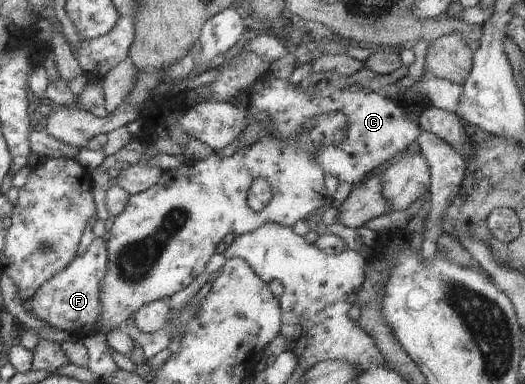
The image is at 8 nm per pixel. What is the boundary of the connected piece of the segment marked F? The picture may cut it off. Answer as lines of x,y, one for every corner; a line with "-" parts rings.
95,238
84,255
76,259
58,275
47,281
36,292
31,301
31,312
34,312
40,319
59,330
76,334
82,339
99,333
97,329
101,319
101,285
104,284
105,275
109,268
109,246
106,238

